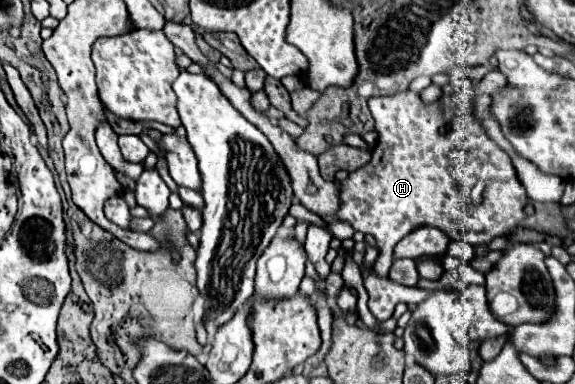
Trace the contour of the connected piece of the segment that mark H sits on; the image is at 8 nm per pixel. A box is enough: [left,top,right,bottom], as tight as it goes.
[326,69,528,278]

